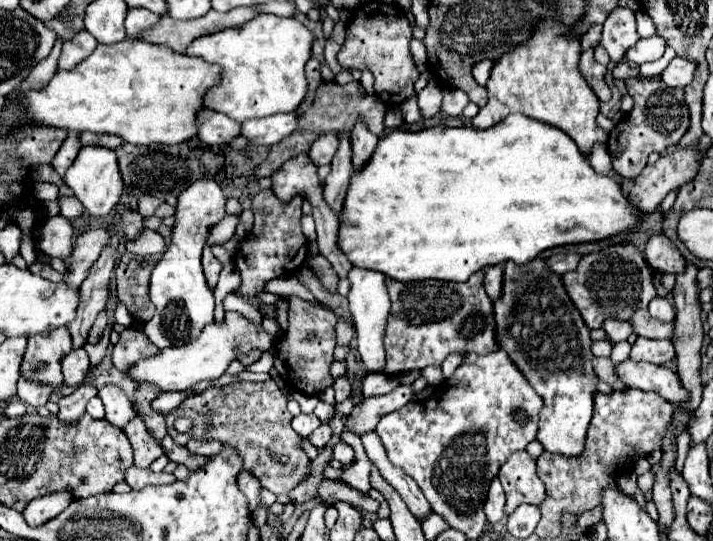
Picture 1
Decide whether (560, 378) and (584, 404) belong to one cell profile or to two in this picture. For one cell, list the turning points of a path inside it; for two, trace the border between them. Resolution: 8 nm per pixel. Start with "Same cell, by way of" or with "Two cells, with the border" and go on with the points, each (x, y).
Same cell, by way of (573, 390)

